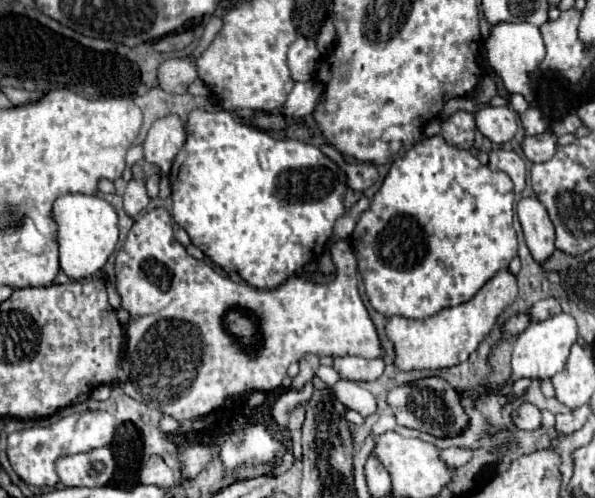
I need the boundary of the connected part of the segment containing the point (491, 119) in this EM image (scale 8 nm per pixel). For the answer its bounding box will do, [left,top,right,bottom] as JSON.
[476,106,516,144]

